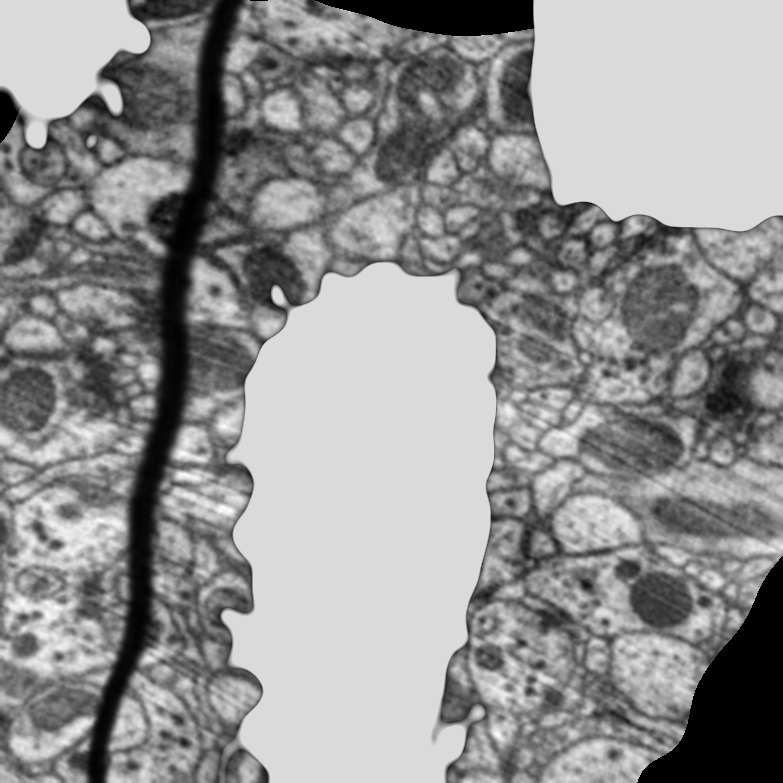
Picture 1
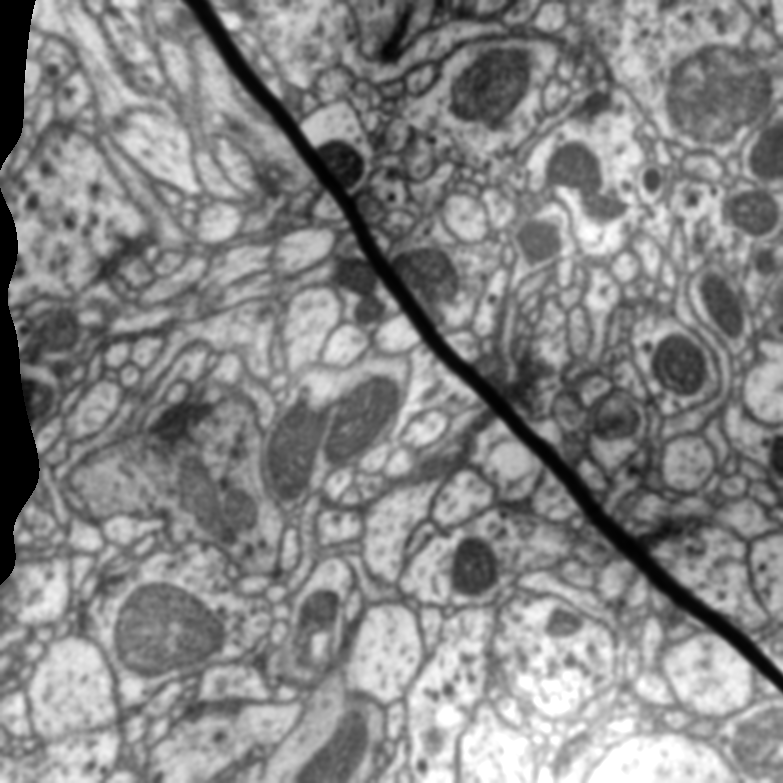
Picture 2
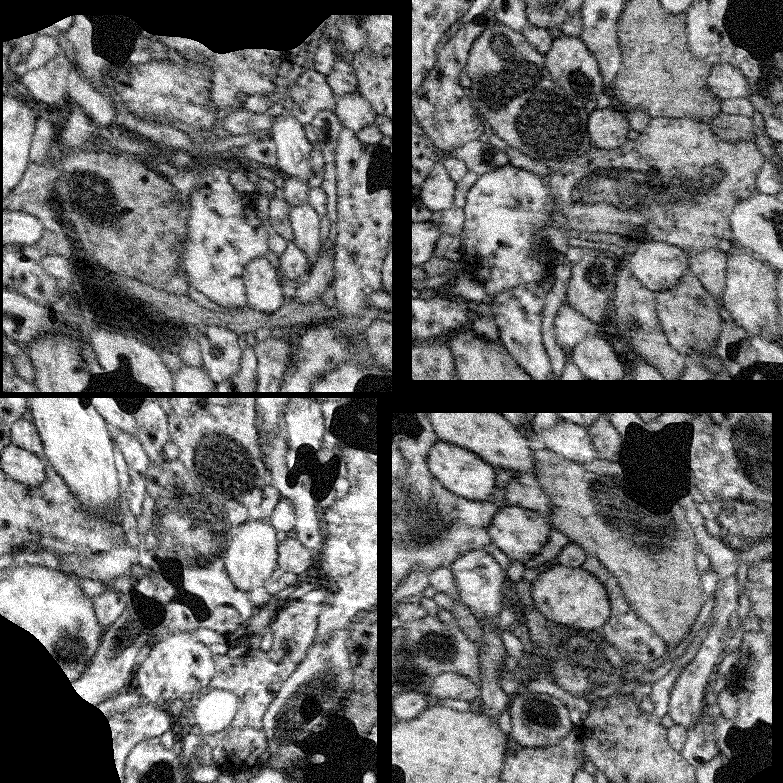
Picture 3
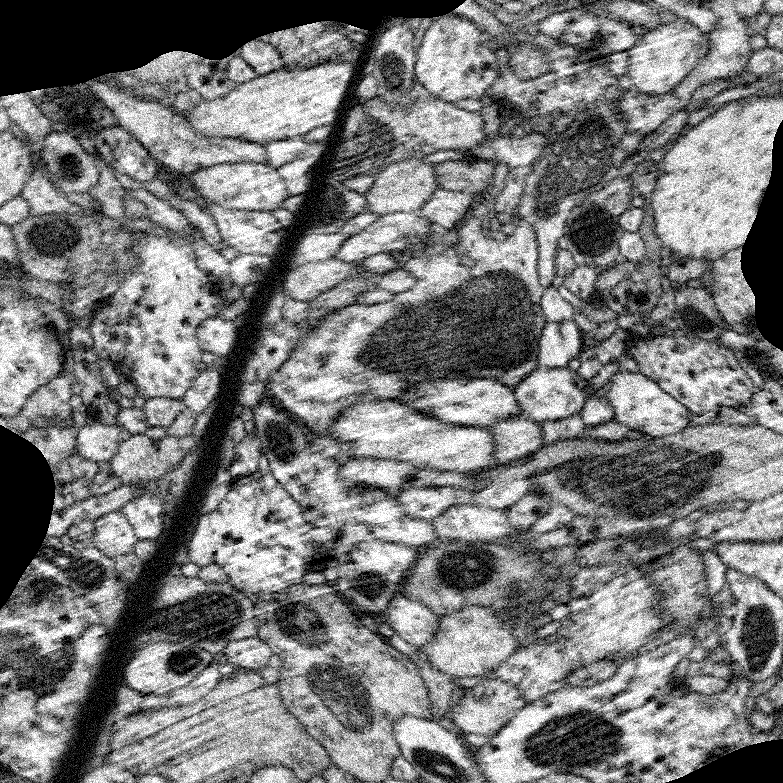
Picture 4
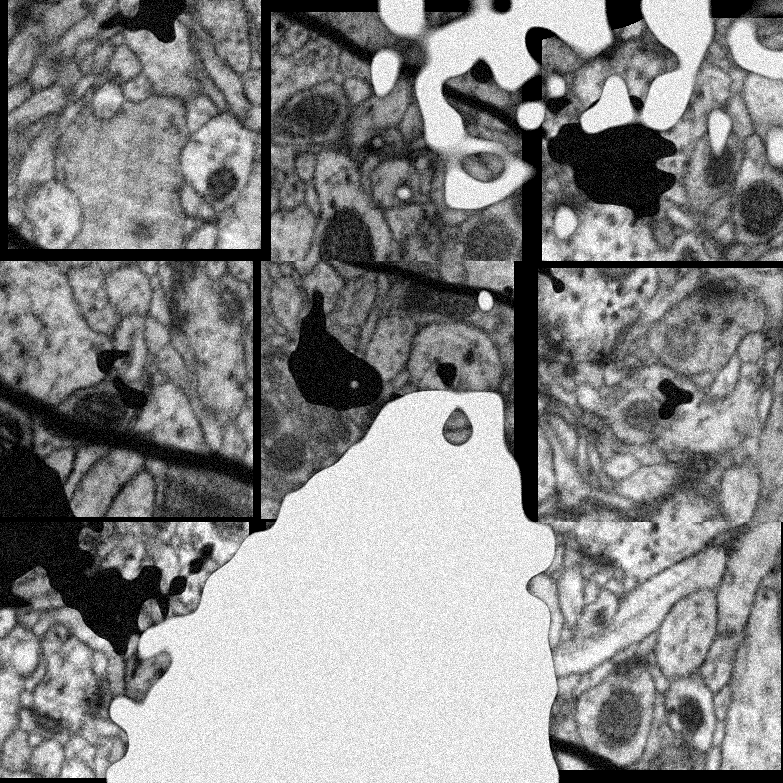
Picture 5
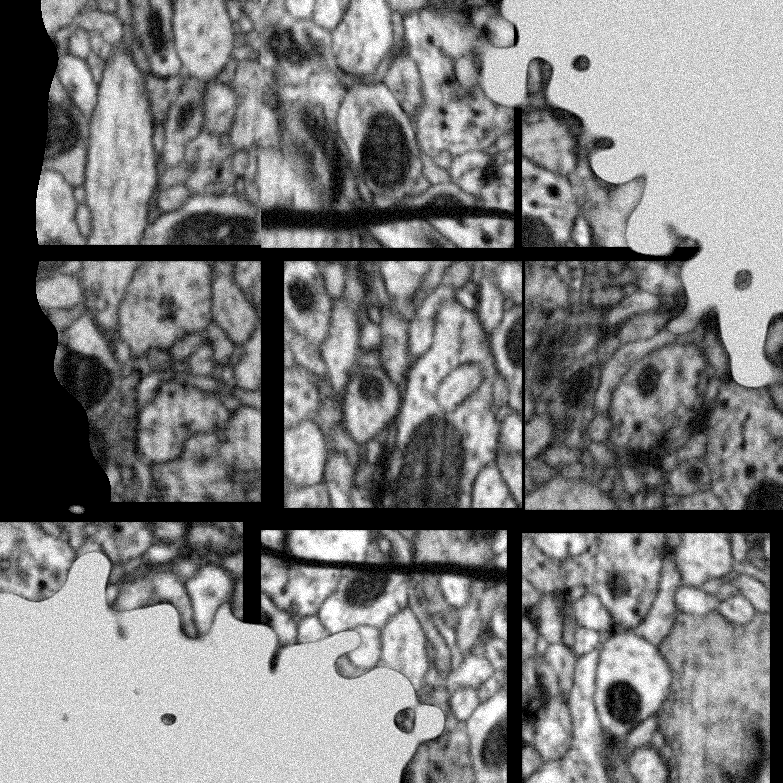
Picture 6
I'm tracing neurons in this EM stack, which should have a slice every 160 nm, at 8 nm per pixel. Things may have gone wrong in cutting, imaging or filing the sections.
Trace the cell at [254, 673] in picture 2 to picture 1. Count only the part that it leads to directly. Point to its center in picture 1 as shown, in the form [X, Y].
[691, 373]

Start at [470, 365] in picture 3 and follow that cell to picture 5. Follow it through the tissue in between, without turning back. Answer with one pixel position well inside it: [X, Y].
[88, 508]

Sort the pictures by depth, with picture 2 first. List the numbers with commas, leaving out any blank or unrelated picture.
2, 1, 6, 5, 4, 3

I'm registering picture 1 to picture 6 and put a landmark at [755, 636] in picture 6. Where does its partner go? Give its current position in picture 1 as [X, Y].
[180, 45]

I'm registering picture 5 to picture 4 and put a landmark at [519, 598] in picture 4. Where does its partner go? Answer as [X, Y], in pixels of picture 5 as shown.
[478, 244]

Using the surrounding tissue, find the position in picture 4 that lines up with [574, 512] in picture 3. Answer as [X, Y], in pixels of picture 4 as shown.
[549, 457]

